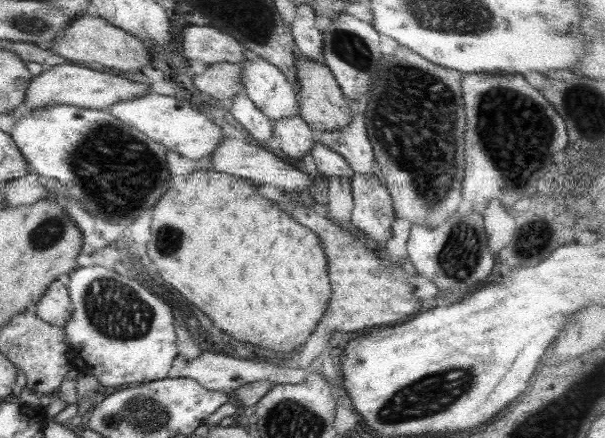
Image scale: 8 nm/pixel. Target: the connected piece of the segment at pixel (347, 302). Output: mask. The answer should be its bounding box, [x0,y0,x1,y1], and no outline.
[281,198,418,369]

